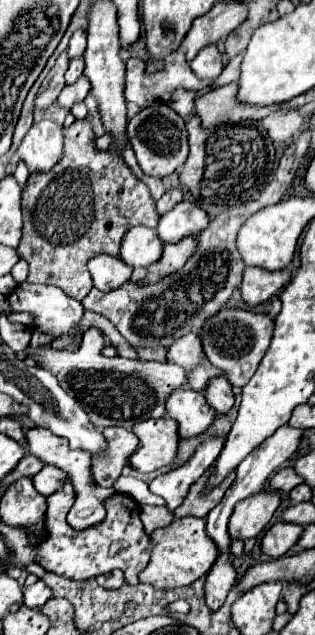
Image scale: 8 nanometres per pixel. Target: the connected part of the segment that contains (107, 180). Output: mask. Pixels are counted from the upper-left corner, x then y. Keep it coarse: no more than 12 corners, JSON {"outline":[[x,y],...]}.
{"outline":[[91,125],[21,193],[29,283],[81,301],[89,259],[159,223]]}

